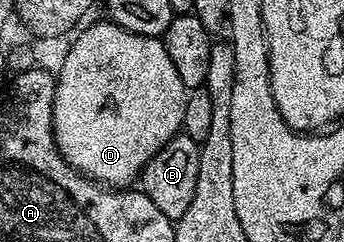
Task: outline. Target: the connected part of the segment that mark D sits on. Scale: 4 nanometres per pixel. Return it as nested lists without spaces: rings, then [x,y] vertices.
[[[102,19],[95,21],[88,29],[83,30],[79,38],[75,37],[71,42],[65,63],[55,78],[55,98],[53,99],[53,131],[55,132],[55,146],[59,148],[59,153],[67,163],[75,168],[78,173],[85,177],[90,177],[93,181],[98,181],[101,185],[108,187],[127,187],[131,181],[140,176],[143,168],[165,147],[165,143],[172,141],[174,137],[180,136],[185,119],[185,105],[188,97],[188,89],[185,83],[181,83],[181,75],[177,75],[177,67],[173,67],[173,59],[169,59],[169,51],[165,51],[162,40],[158,37],[142,37],[125,27],[121,27],[116,21]]]

